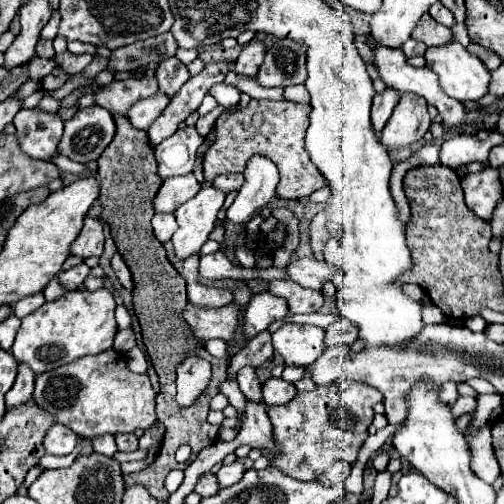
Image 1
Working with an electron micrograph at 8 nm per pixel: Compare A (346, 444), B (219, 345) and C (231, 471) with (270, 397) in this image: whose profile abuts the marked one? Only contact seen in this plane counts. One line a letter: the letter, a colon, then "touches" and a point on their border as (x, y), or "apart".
A: touches (285, 403)
B: apart
C: apart

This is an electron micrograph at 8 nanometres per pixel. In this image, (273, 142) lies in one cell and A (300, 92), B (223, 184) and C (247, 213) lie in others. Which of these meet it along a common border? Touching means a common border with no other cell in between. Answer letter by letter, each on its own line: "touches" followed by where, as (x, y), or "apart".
A: touches (297, 102)
B: touches (225, 173)
C: touches (272, 163)

